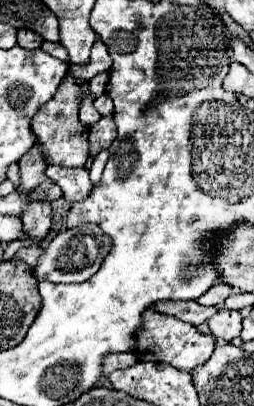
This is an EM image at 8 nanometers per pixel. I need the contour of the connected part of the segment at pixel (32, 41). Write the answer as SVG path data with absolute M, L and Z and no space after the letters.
M19 30L17 40L19 40L19 46L23 46L27 50L37 50L43 44L43 38L37 32L31 32L31 30Z

